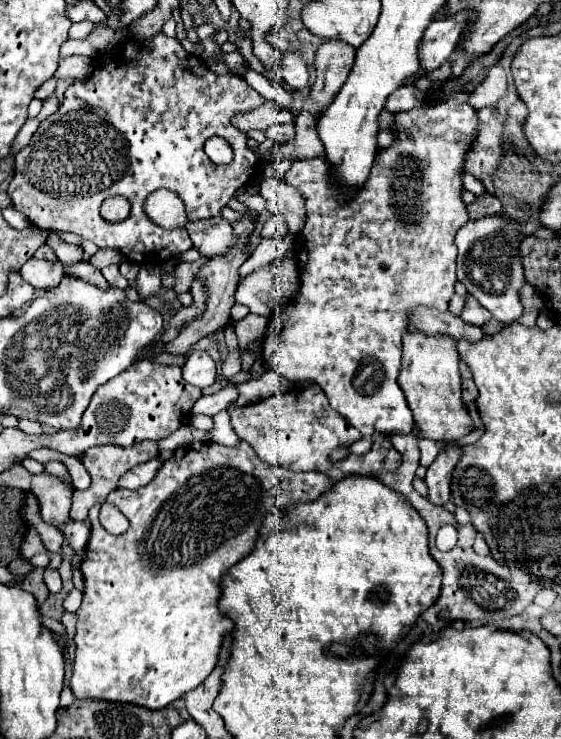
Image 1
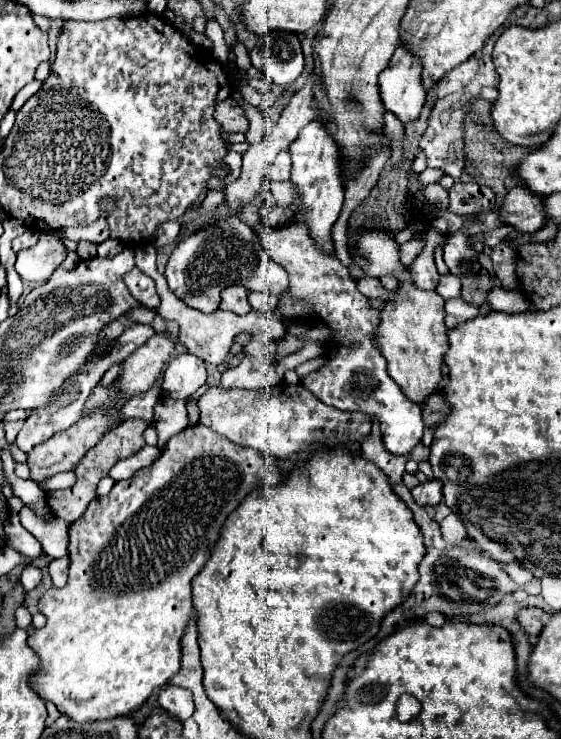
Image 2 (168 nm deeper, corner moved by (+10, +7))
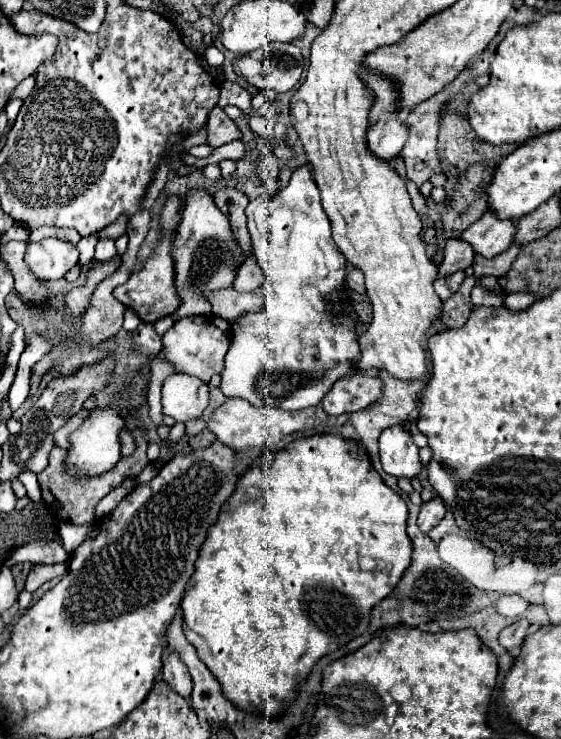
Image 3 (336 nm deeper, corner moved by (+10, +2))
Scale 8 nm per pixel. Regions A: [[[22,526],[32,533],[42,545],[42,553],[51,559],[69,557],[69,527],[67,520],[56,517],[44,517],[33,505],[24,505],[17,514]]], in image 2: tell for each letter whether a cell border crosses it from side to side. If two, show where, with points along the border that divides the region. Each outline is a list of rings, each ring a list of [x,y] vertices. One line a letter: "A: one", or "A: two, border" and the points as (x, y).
A: one

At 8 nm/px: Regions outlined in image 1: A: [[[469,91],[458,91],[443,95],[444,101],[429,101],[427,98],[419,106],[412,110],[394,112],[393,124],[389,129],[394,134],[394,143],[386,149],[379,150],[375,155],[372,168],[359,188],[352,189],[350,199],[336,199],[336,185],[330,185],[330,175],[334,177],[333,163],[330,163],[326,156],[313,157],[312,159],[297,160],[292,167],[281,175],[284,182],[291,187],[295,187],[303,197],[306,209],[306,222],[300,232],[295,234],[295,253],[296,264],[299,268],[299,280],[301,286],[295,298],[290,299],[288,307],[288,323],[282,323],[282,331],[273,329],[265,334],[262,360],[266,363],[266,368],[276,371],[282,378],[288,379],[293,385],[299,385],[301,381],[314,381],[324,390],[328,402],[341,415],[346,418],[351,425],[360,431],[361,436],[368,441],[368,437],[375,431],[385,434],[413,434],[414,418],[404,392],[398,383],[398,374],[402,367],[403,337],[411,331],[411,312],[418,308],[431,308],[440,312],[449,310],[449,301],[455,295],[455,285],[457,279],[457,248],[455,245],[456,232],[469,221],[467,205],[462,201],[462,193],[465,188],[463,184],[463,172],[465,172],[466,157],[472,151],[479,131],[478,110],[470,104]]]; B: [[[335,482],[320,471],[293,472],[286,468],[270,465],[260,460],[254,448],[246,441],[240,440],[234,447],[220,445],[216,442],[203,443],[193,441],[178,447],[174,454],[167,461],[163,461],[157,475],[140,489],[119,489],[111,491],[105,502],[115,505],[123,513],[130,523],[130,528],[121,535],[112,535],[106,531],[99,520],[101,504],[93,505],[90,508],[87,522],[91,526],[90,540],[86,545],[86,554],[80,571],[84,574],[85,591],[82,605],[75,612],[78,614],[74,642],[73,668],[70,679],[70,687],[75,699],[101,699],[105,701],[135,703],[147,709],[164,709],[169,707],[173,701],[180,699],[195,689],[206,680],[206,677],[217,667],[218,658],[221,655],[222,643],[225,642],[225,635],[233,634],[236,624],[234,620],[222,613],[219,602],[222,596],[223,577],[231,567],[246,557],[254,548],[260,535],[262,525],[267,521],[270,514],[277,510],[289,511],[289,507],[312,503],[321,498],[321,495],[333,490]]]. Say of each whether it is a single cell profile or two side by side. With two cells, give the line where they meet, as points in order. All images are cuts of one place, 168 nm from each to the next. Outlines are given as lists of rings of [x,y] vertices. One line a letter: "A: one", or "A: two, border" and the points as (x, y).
A: one
B: one

